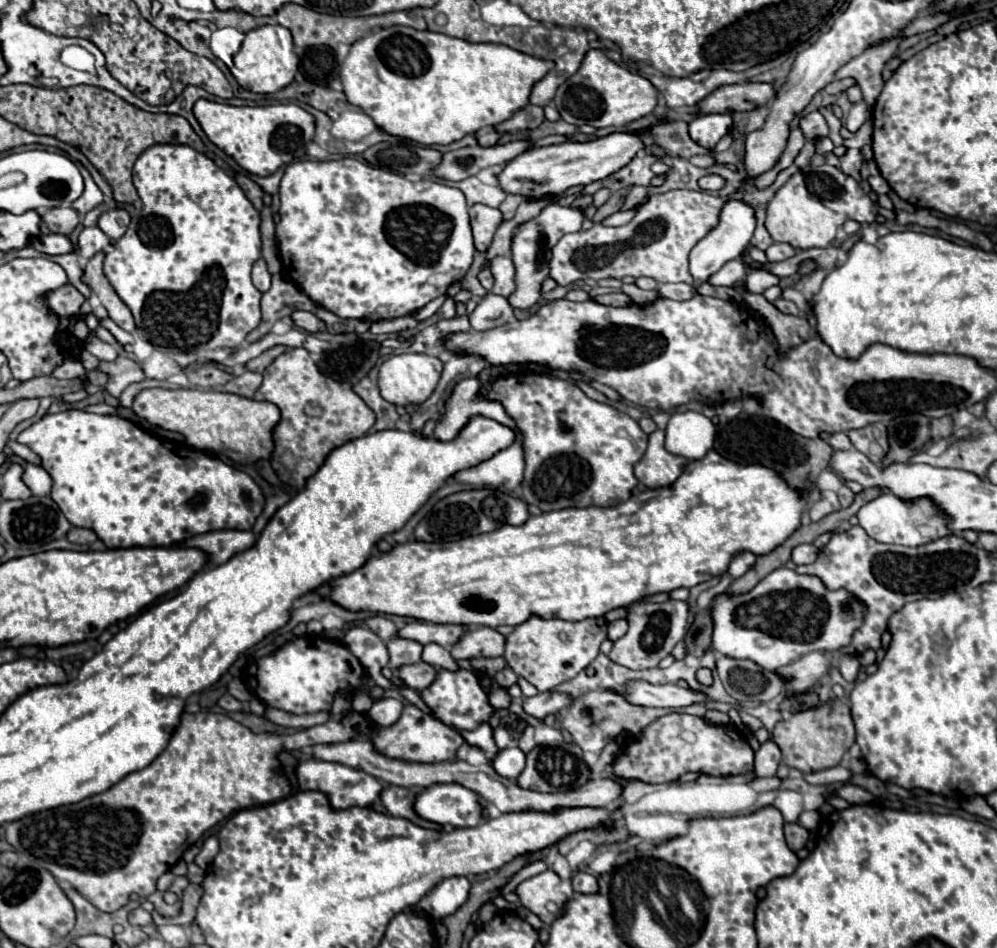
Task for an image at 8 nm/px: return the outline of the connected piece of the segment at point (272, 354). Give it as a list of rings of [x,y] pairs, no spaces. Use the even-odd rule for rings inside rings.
[[[275,346],[275,348],[271,348],[271,350],[263,352],[261,356],[249,360],[249,362],[245,364],[245,368],[251,370],[251,372],[263,372],[263,370],[265,370],[281,352],[285,352],[285,346]]]

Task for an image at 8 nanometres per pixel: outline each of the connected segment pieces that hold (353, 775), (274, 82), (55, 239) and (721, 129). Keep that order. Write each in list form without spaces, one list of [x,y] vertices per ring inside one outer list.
[[[323,760],[301,762],[297,766],[297,782],[299,782],[301,790],[327,792],[333,808],[337,808],[337,810],[351,808],[351,806],[363,806],[363,808],[371,806],[379,798],[381,788],[385,786],[381,780],[377,780],[377,778],[373,778],[361,770],[355,770],[355,768],[349,768],[343,764],[335,764],[335,762],[323,762]]]
[[[275,24],[275,26],[263,26],[247,32],[241,44],[241,50],[233,58],[233,64],[230,71],[245,90],[251,90],[257,94],[273,94],[293,82],[293,76],[299,68],[299,58],[293,52],[291,32]]]
[[[41,234],[31,238],[29,244],[43,254],[67,254],[75,250],[75,246],[63,234]]]
[[[705,114],[689,124],[689,136],[703,148],[713,148],[729,132],[731,124],[727,114]]]

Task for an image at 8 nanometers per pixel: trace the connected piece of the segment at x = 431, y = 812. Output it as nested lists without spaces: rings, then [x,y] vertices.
[[[433,784],[417,794],[415,812],[437,824],[477,826],[483,820],[485,806],[479,794],[461,784]]]

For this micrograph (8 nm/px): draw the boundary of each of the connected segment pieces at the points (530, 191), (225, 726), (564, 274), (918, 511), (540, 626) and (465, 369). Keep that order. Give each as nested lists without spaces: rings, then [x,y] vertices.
[[[645,130],[617,132],[617,134],[603,136],[599,140],[593,140],[589,144],[563,142],[563,144],[533,148],[513,158],[499,170],[497,174],[499,186],[507,194],[519,194],[529,200],[559,196],[567,192],[571,186],[587,186],[595,180],[603,180],[605,176],[617,172],[617,168],[623,168],[625,164],[629,164],[629,160],[633,160],[633,156],[639,150],[643,150],[643,142],[641,142],[643,136],[645,136]]]
[[[413,704],[405,706],[399,722],[393,724],[393,728],[377,728],[363,714],[349,710],[343,720],[329,720],[325,724],[305,728],[295,734],[255,734],[243,724],[231,720],[227,714],[185,712],[167,748],[147,768],[127,774],[107,792],[101,792],[97,796],[89,796],[75,804],[43,810],[9,822],[5,828],[5,838],[19,854],[27,856],[33,864],[51,872],[57,882],[71,884],[95,908],[103,912],[115,912],[127,904],[129,894],[133,892],[141,898],[151,896],[157,890],[159,876],[171,870],[181,860],[183,852],[203,836],[203,832],[211,830],[215,824],[223,822],[239,810],[285,798],[291,792],[291,782],[287,776],[277,773],[279,752],[295,752],[311,748],[315,744],[347,742],[349,738],[353,740],[359,734],[371,734],[371,742],[377,744],[377,748],[381,748],[385,756],[401,756],[401,760],[453,760],[455,750],[465,742],[455,730],[427,716]]]
[[[671,190],[665,194],[651,194],[649,202],[639,208],[637,216],[619,228],[593,224],[589,230],[565,234],[553,248],[549,260],[549,278],[559,286],[571,286],[577,280],[649,276],[657,282],[691,282],[689,280],[689,252],[705,238],[717,224],[725,201],[744,196],[735,191],[729,196],[711,196],[707,192]]]
[[[881,494],[869,504],[865,504],[859,510],[857,518],[871,538],[887,544],[921,546],[921,544],[927,544],[929,540],[937,540],[937,538],[943,538],[945,534],[951,534],[945,528],[945,520],[941,520],[941,516],[933,512],[933,504],[929,504],[929,500],[915,500],[913,504],[905,504],[903,500],[897,500],[897,496],[893,494]]]
[[[531,616],[527,622],[515,626],[515,630],[505,636],[503,658],[515,674],[523,676],[539,692],[547,692],[553,690],[557,684],[575,678],[583,668],[587,668],[599,654],[599,646],[605,638],[607,638],[605,618],[565,622],[559,618],[543,620],[539,616]]]
[[[451,356],[449,362],[443,366],[441,380],[435,392],[411,416],[411,430],[421,430],[427,420],[431,420],[437,412],[445,408],[445,402],[449,400],[455,384],[461,378],[475,378],[483,368],[485,364],[481,364],[481,360],[469,360],[469,356]]]

